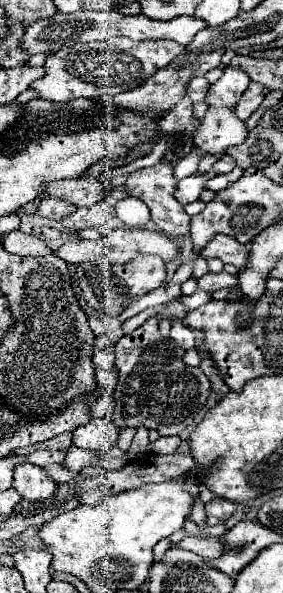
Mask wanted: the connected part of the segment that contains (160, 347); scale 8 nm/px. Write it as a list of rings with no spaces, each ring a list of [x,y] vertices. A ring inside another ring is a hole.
[[[149,318],[143,326],[123,336],[115,344],[115,366],[119,372],[119,382],[115,388],[117,406],[109,416],[119,428],[123,426],[147,426],[159,428],[161,436],[189,436],[189,428],[195,426],[195,416],[205,406],[211,392],[207,376],[199,368],[187,368],[183,364],[185,350],[175,346],[171,338],[165,338],[157,330],[157,318]]]

